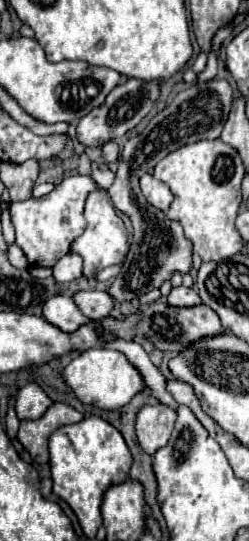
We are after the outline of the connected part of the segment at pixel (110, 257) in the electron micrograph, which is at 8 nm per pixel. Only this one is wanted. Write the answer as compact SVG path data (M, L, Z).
M91 193L87 197L85 219L87 219L87 229L85 229L83 235L79 235L73 241L71 251L75 251L75 253L79 253L83 257L83 275L87 279L95 279L95 275L101 269L105 269L109 265L117 265L117 263L121 263L125 259L125 255L129 251L129 237L127 237L125 223L117 215L117 209L109 201L107 193Z

